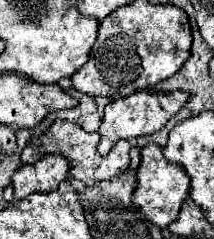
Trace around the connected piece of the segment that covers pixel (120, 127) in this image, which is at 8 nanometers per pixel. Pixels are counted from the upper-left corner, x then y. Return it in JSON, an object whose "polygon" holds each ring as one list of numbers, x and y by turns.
{"polygon":[[134,92,132,96,126,98,118,98,114,102,110,102,104,108,104,118,102,118,102,126,100,126,100,144,98,144,98,152,100,154,108,154,112,150,112,146,122,140,122,138,138,138,138,136,146,136,146,134,154,134,158,132,188,100,186,92,172,92,172,94,156,94,156,92]]}

